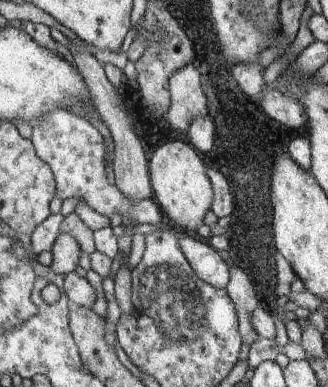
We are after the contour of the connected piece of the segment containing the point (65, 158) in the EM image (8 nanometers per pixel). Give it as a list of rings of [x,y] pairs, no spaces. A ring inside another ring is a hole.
[[[57,109],[34,122],[31,140],[42,161],[47,161],[58,181],[59,199],[79,198],[97,213],[109,218],[117,213],[135,224],[161,224],[167,222],[153,198],[133,201],[125,197],[117,185],[109,184],[105,167],[103,136],[92,123],[69,109]]]

